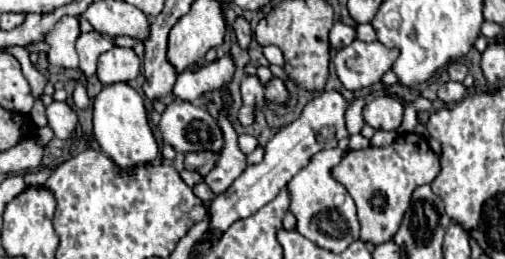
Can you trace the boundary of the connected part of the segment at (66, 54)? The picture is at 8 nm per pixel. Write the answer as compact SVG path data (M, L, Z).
M63 16L55 28L47 34L49 42L49 62L53 66L63 66L63 68L77 68L79 58L75 52L75 40L79 36L79 22L73 16Z

